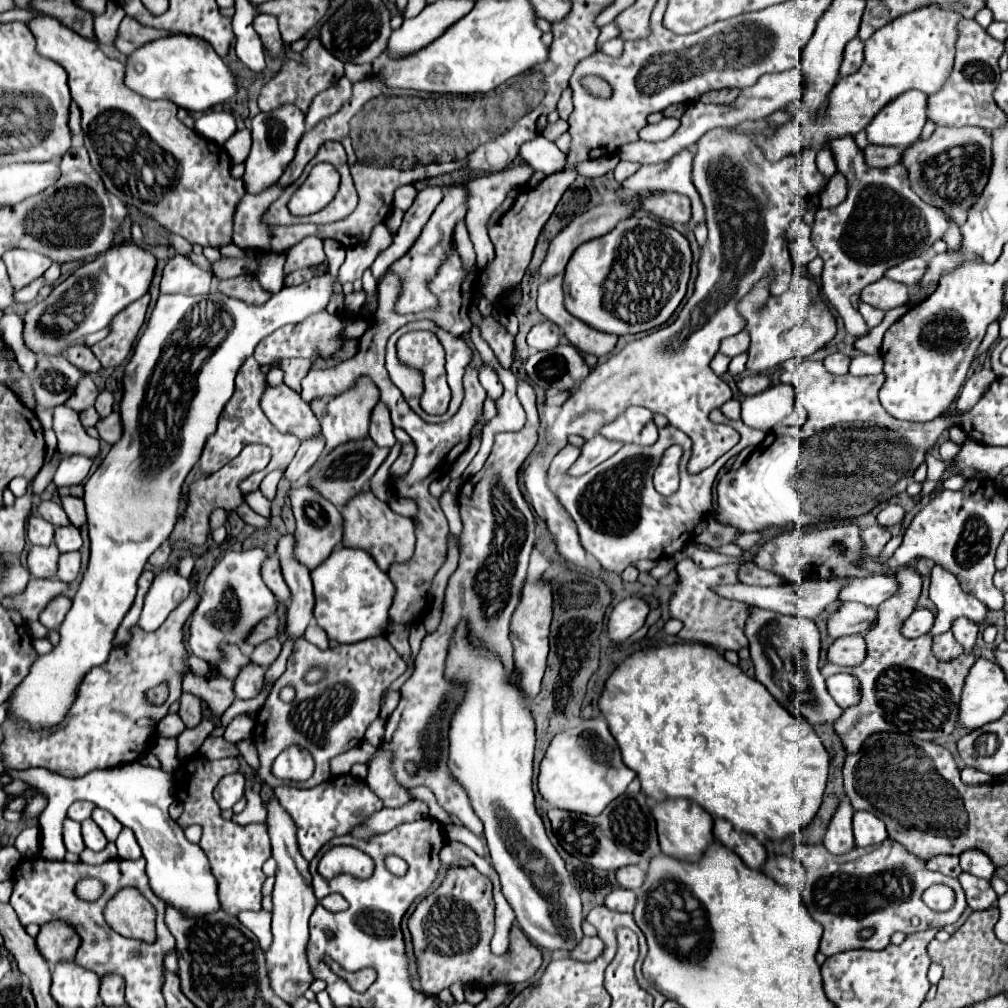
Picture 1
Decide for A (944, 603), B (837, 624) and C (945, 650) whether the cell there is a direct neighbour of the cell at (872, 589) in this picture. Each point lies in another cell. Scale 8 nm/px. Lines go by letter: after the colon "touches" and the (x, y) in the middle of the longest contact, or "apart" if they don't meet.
A: apart
B: touches (861, 603)
C: apart

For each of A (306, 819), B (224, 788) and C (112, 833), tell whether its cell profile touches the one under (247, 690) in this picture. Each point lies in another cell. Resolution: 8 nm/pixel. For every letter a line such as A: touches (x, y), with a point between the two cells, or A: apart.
A: apart
B: apart
C: apart

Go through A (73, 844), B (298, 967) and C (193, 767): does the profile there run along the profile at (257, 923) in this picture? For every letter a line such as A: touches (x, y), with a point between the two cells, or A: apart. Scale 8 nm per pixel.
A: apart
B: touches (270, 931)
C: touches (248, 910)

